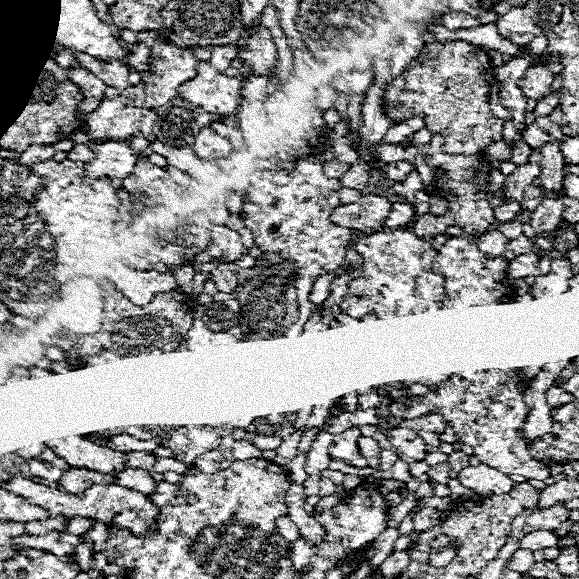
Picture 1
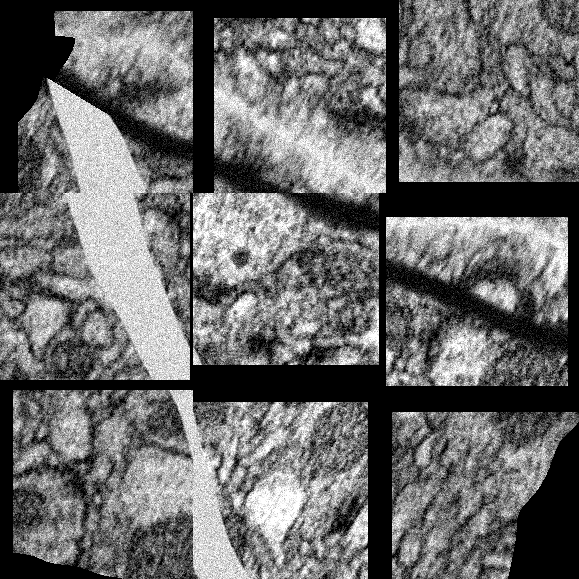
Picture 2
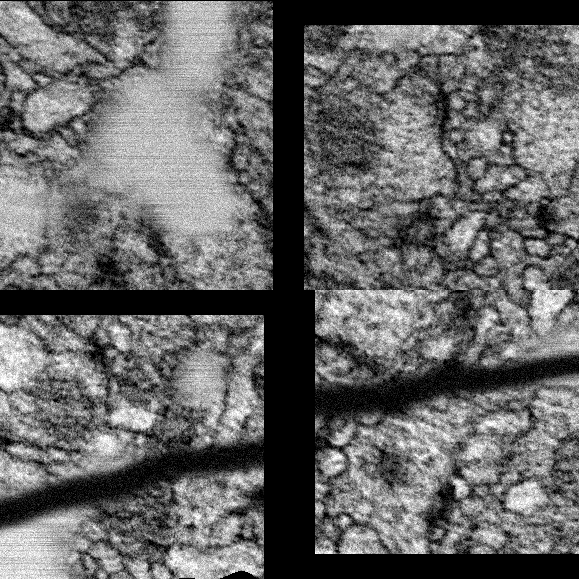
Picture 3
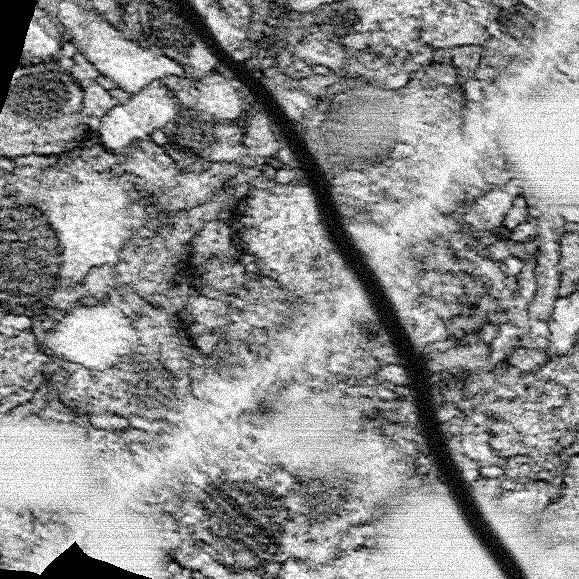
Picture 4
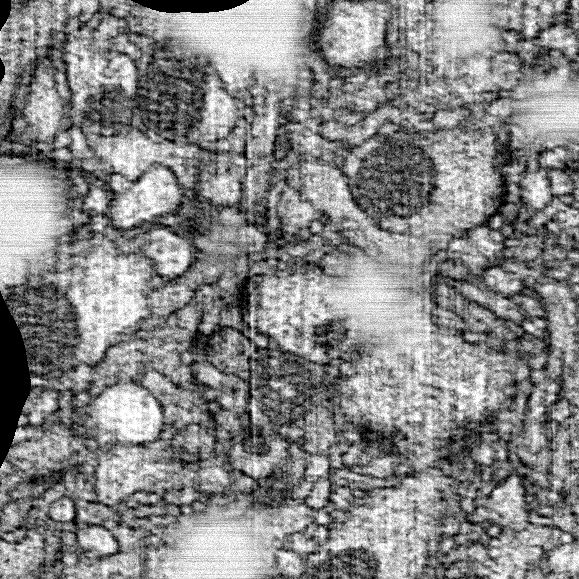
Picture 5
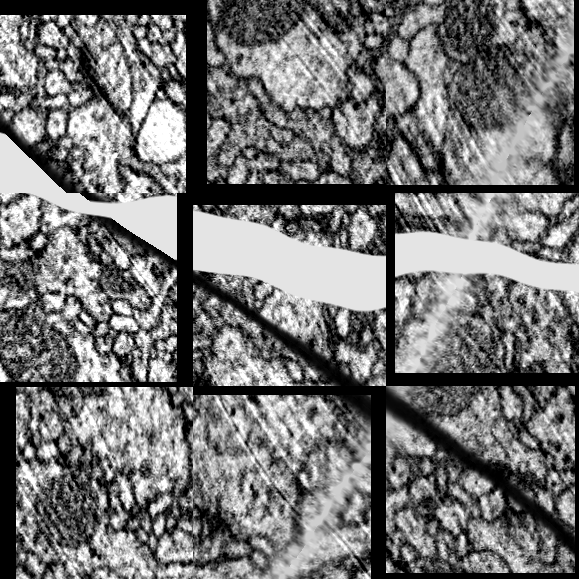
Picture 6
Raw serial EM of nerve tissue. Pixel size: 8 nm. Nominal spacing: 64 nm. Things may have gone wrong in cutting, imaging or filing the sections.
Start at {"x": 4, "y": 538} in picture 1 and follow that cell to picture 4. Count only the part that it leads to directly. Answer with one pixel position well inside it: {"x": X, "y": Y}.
{"x": 11, "y": 520}

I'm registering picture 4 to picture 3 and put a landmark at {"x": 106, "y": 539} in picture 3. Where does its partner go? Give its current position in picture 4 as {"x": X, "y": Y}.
{"x": 218, "y": 559}

